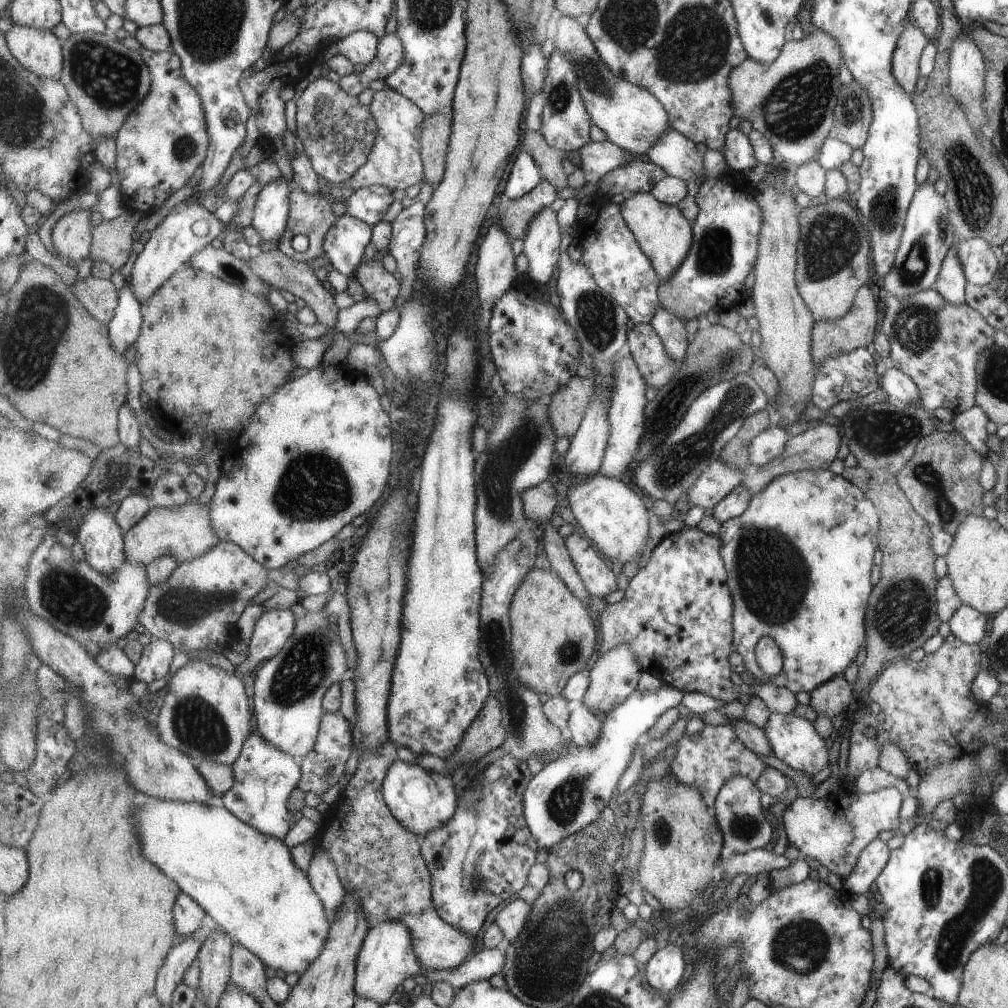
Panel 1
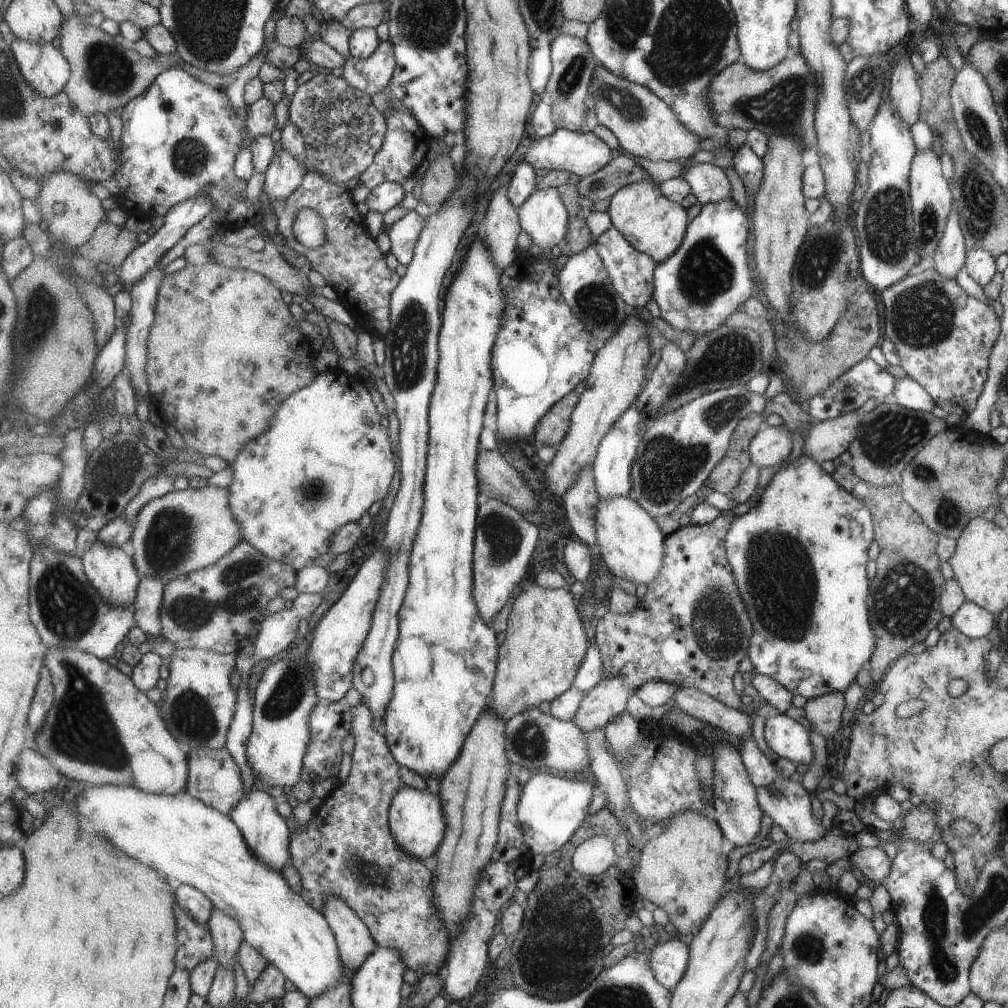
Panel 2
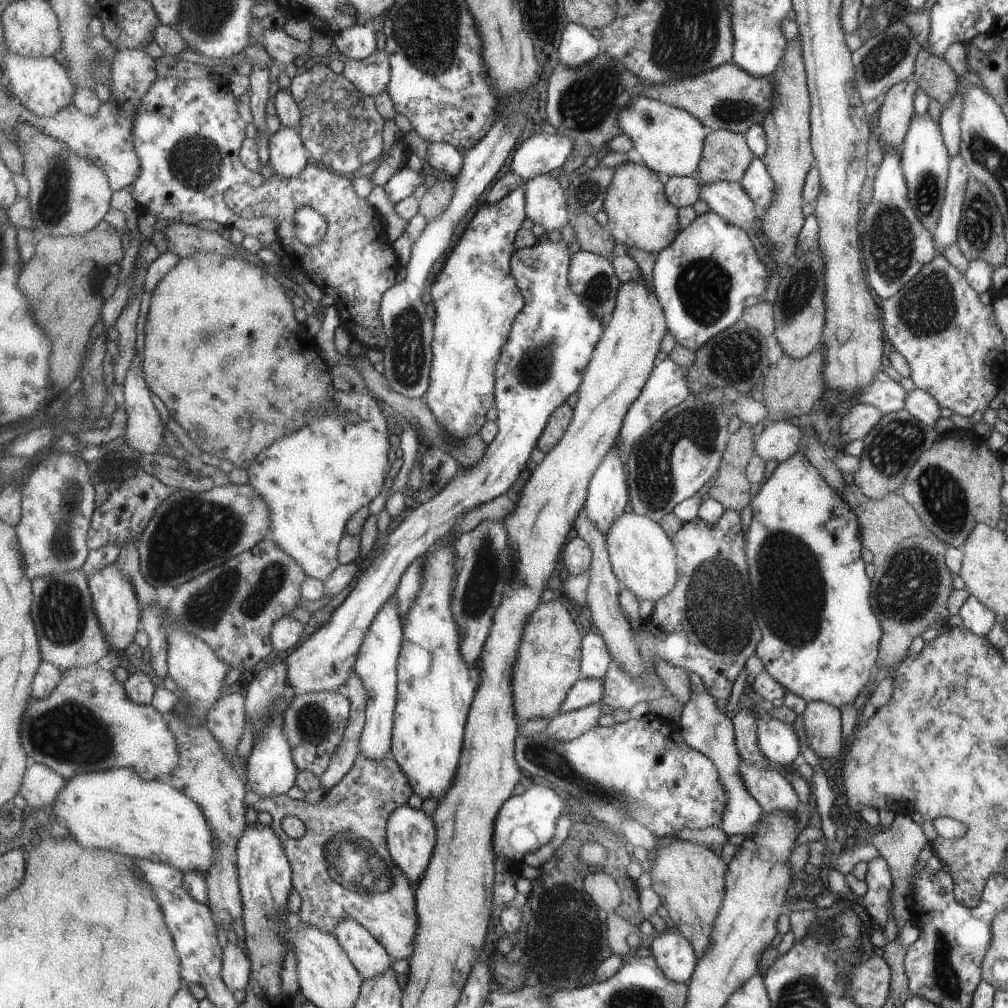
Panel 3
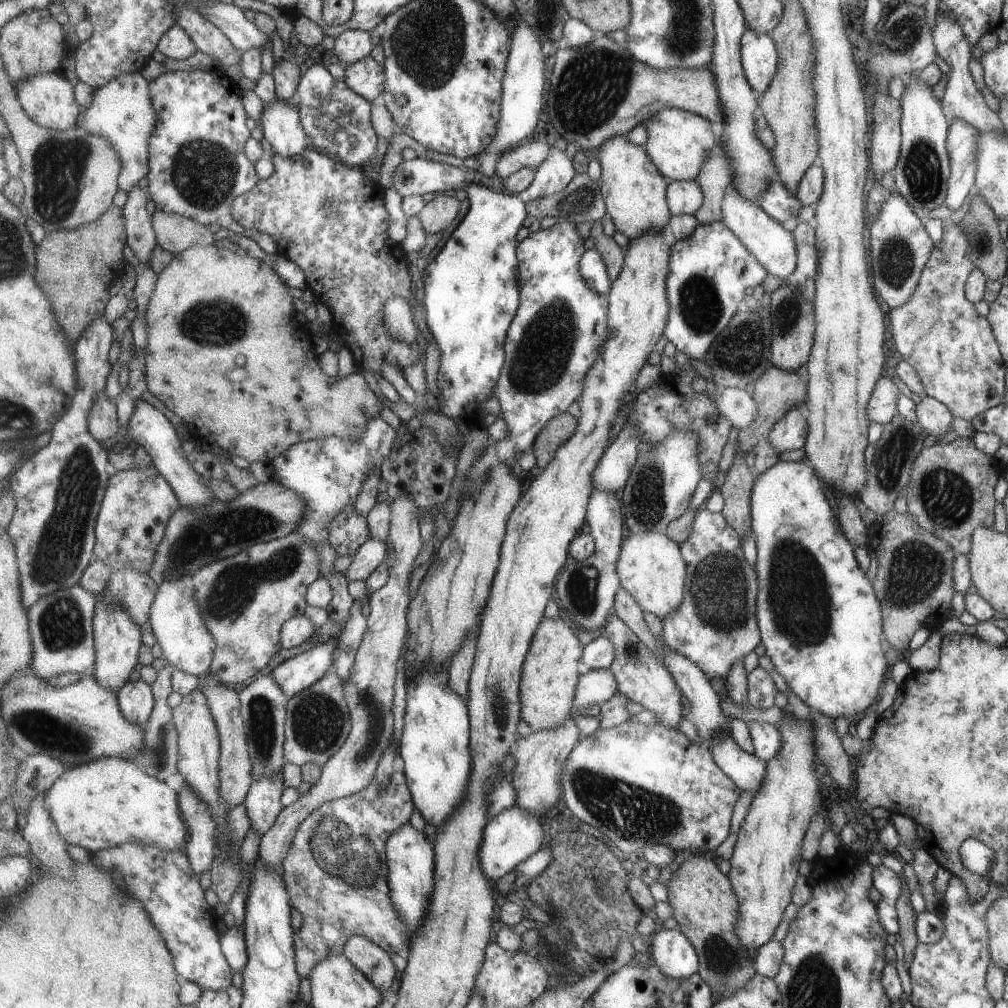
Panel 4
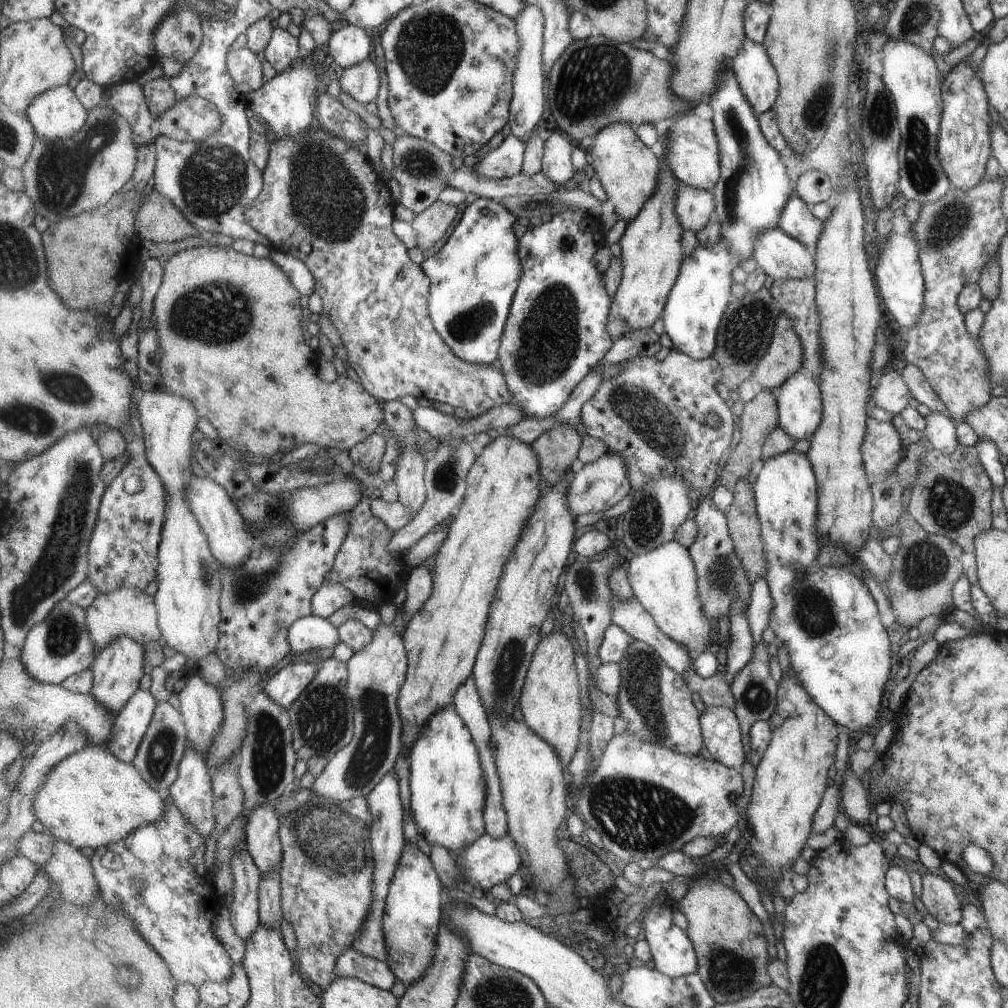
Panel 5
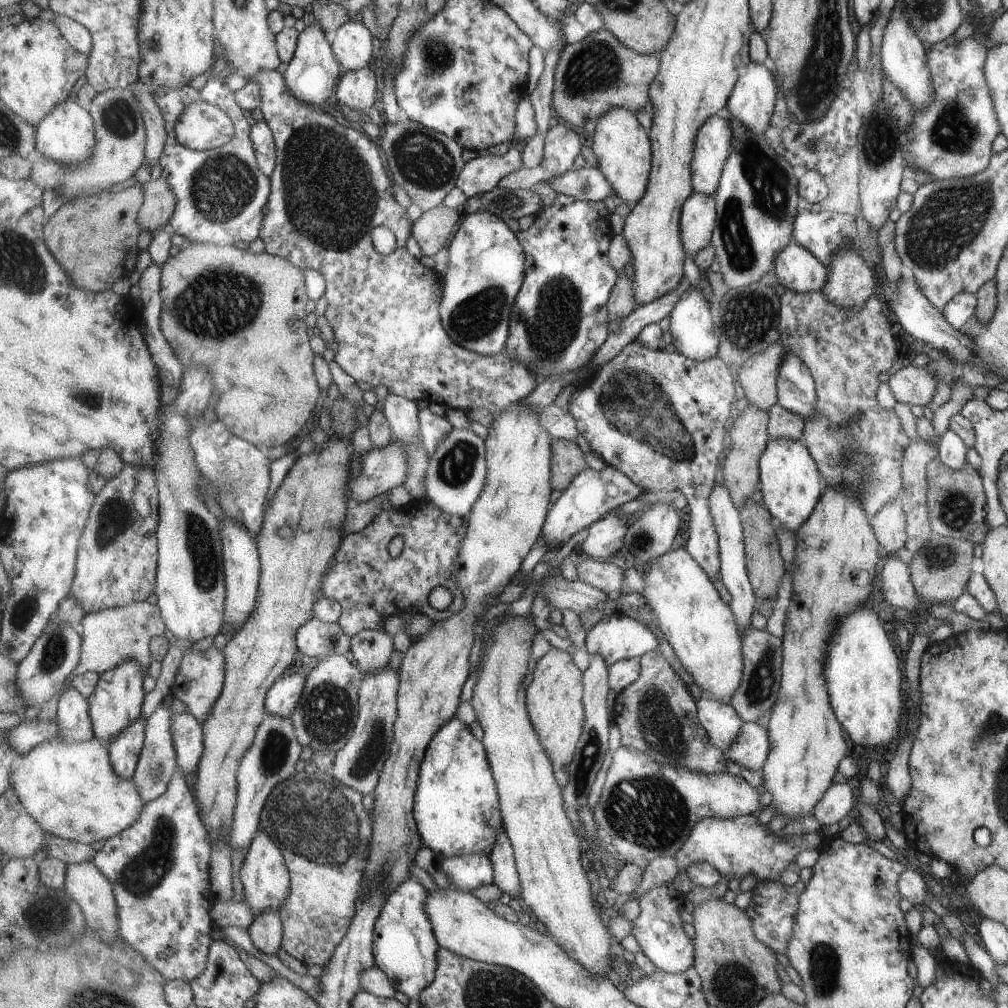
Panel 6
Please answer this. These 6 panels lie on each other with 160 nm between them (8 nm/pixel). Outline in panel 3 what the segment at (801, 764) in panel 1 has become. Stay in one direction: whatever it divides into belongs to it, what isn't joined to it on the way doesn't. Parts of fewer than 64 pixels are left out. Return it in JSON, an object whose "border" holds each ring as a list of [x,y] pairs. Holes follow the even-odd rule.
{"border":[[[766,716],[759,719],[758,731],[761,752],[772,766],[783,766],[797,756],[799,744],[792,725]]]}

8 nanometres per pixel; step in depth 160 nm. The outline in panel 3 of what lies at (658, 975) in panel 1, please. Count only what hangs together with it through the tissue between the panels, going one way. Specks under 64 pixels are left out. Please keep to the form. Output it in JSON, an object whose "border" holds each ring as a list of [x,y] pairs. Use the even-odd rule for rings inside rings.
{"border":[[[681,932],[660,933],[652,942],[651,950],[671,980],[687,983],[692,979],[699,958],[692,941],[687,940]]]}

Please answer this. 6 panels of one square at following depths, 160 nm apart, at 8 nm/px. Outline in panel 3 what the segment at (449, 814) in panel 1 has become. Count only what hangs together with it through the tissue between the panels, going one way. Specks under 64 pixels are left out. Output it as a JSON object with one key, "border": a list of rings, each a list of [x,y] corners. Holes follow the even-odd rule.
{"border":[[[402,801],[402,805],[392,814],[387,824],[387,845],[397,866],[408,876],[417,889],[427,872],[438,843],[438,830],[433,815],[427,816],[423,810],[415,810]]]}

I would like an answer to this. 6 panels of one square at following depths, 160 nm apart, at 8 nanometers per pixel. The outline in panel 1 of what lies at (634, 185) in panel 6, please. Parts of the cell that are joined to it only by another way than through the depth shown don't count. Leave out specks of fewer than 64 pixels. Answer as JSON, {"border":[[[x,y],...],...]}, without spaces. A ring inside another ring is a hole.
{"border":[[[651,191],[633,193],[620,205],[629,228],[635,233],[645,254],[652,260],[656,272],[660,273],[663,280],[670,279],[691,250],[694,241],[694,222],[684,215],[679,205],[661,202]]]}

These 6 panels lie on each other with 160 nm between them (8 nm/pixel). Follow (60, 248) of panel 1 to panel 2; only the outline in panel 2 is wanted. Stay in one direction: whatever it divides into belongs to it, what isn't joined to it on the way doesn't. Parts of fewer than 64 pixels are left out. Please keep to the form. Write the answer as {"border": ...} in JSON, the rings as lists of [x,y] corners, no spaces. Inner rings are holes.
{"border":[[[55,171],[42,182],[39,196],[34,200],[44,213],[42,220],[48,226],[47,231],[54,239],[61,240],[69,250],[76,250],[77,247],[89,242],[105,218],[103,202],[89,190],[91,185],[93,183],[82,176],[69,171]]]}

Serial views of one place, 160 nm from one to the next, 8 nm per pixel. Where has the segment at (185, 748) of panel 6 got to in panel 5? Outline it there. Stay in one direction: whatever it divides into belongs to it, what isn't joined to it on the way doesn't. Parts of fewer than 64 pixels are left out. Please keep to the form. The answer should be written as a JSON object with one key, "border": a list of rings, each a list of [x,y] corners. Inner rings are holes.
{"border":[[[187,747],[185,756],[178,768],[178,779],[171,786],[168,794],[172,796],[173,802],[181,809],[185,818],[205,837],[213,835],[216,817],[216,798],[214,795],[213,774],[209,769],[206,758],[193,747]]]}

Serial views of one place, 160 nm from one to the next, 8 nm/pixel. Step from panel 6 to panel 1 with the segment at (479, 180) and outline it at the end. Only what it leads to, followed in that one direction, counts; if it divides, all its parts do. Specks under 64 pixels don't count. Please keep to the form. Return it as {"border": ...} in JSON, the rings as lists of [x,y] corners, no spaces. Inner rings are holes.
{"border":[[[610,139],[603,142],[591,140],[577,150],[580,157],[580,168],[587,176],[599,178],[627,163],[625,151]]]}

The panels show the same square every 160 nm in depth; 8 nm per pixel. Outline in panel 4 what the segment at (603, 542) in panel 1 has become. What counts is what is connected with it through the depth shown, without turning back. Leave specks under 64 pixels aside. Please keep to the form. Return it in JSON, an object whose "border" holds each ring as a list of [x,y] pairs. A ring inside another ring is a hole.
{"border":[[[627,532],[626,539],[622,542],[618,574],[622,587],[635,597],[645,613],[653,613],[665,620],[683,604],[688,564],[680,543],[669,538],[666,533]]]}

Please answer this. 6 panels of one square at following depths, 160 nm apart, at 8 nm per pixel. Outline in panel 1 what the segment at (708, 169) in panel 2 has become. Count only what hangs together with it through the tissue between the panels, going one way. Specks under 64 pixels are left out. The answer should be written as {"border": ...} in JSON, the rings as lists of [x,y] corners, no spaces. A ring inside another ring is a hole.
{"border":[[[669,128],[668,131],[660,136],[660,139],[653,145],[648,152],[648,157],[655,164],[664,168],[669,175],[680,178],[684,181],[693,181],[705,176],[705,160],[703,155],[697,150],[695,143],[677,129]]]}

